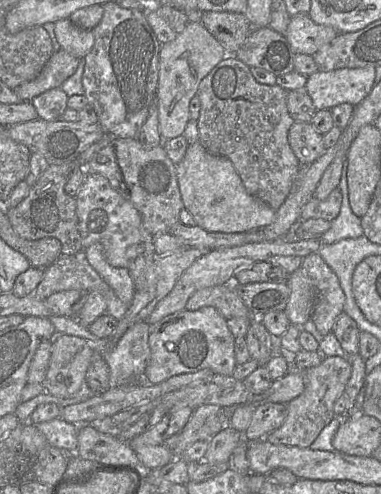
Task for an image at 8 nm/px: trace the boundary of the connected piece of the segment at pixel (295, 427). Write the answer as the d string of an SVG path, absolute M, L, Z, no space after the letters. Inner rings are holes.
M286 354L287 374L302 374L305 389L299 396L286 404L288 413L282 426L268 434L264 439L274 445L309 448L321 431L335 417L334 403L338 397L345 393L347 383L351 377L351 362L349 357L328 356L323 357L318 366L301 370L294 363L294 355Z

